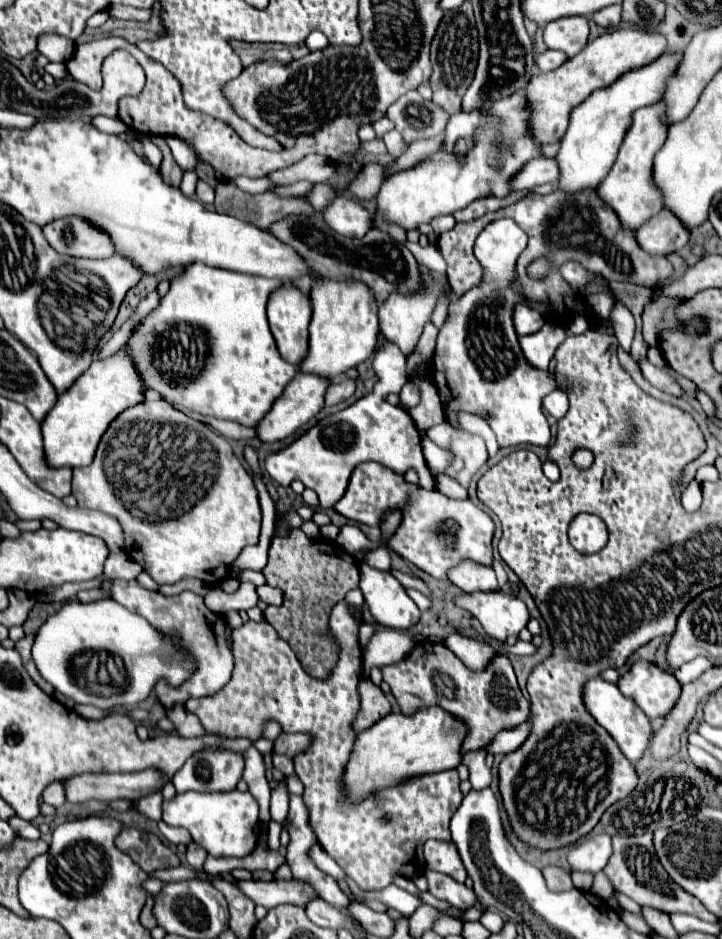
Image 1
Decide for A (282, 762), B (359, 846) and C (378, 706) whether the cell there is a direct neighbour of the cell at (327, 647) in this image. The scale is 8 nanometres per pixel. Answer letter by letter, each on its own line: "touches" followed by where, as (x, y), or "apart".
A: apart
B: touches (296, 653)
C: apart

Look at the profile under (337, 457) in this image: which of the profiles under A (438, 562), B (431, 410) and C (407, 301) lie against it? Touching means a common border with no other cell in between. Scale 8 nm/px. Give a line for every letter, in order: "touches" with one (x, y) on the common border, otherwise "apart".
A: touches (356, 467)
B: touches (413, 420)
C: touches (397, 346)

